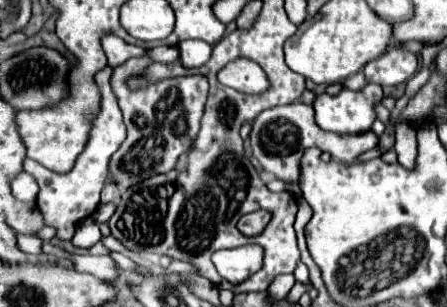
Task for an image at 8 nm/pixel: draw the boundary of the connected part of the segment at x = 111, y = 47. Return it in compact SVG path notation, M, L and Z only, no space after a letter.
M107 34L103 36L101 40L103 44L103 50L105 50L105 56L107 56L107 64L103 70L99 70L95 74L95 82L101 90L101 112L99 116L95 118L93 122L93 128L91 128L91 138L83 150L83 154L77 158L75 162L75 168L67 174L57 174L57 172L51 172L47 170L45 166L39 166L37 162L31 162L29 158L25 158L25 172L29 172L37 184L39 184L39 194L37 194L37 208L41 210L43 214L43 222L47 226L53 226L57 230L57 238L59 240L71 240L73 234L75 234L75 228L81 220L89 218L95 208L99 206L99 194L101 194L101 188L107 180L107 174L109 174L109 158L113 156L113 152L117 152L117 148L121 146L121 142L125 140L125 124L123 124L123 118L121 118L121 110L115 102L115 94L111 90L111 84L109 84L109 78L111 78L111 68L115 68L119 62L125 62L133 56L143 56L145 50L139 48L139 46L133 46L133 44L127 44L125 40L121 40L119 36L113 36L113 34Z

